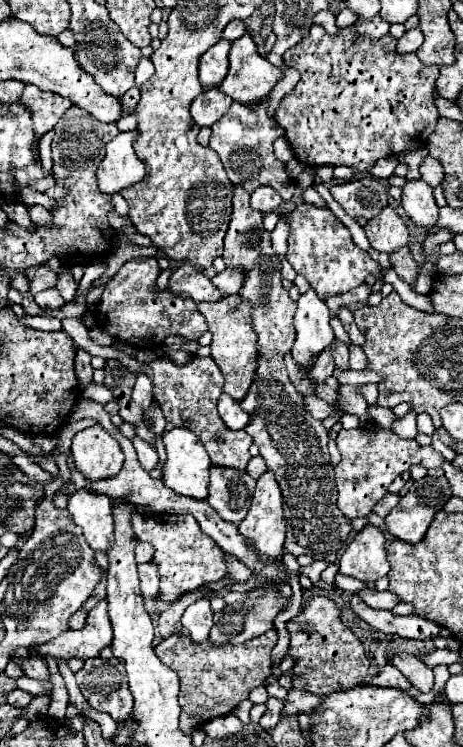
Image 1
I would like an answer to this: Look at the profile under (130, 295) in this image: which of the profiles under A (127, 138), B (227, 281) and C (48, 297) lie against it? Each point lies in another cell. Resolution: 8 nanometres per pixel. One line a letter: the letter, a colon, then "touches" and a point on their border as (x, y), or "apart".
A: apart
B: apart
C: apart

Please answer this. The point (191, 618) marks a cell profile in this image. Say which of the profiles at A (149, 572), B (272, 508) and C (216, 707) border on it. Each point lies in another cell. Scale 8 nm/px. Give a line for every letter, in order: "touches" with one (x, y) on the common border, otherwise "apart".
A: apart
B: apart
C: touches (189, 637)

